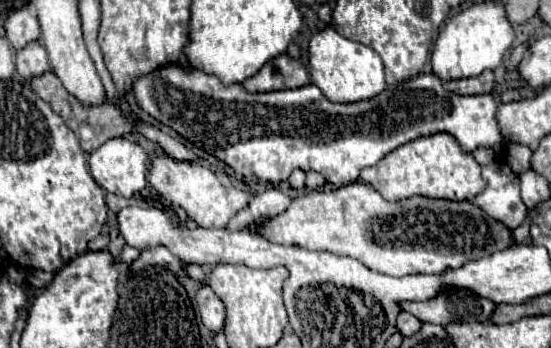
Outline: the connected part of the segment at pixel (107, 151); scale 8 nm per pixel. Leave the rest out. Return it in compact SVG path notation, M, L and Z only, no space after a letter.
M121 137L121 139L111 139L111 141L103 143L97 151L93 151L89 157L89 167L91 167L93 179L101 187L105 187L109 193L131 197L133 193L141 191L147 185L145 175L149 169L149 155L137 141Z

